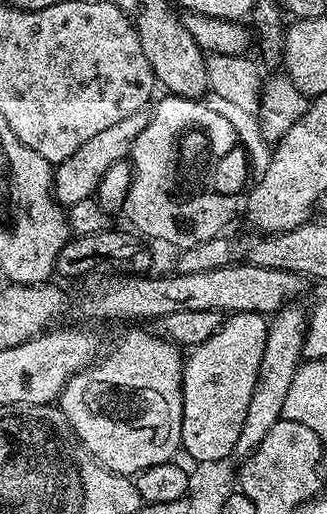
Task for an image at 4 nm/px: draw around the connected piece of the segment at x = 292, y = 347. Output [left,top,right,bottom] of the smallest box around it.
[233,304,308,460]

